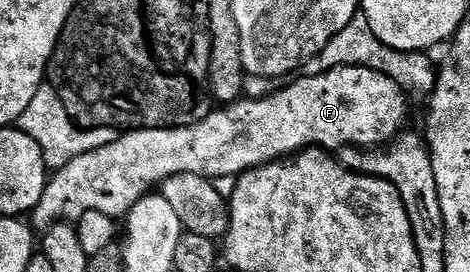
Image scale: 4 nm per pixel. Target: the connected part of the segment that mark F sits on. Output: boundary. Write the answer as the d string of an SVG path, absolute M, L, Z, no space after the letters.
M342 66L311 78L299 77L295 81L267 98L247 97L225 108L215 109L207 118L191 126L170 126L166 130L127 130L119 133L112 144L104 144L92 152L84 152L84 156L76 156L76 160L49 175L40 202L32 211L33 225L45 228L53 222L74 224L84 216L84 212L104 212L104 216L121 219L155 187L177 174L195 174L214 179L244 174L268 162L289 158L299 150L321 148L327 152L338 152L343 148L382 148L398 137L410 114L411 103L405 91L380 71Z

